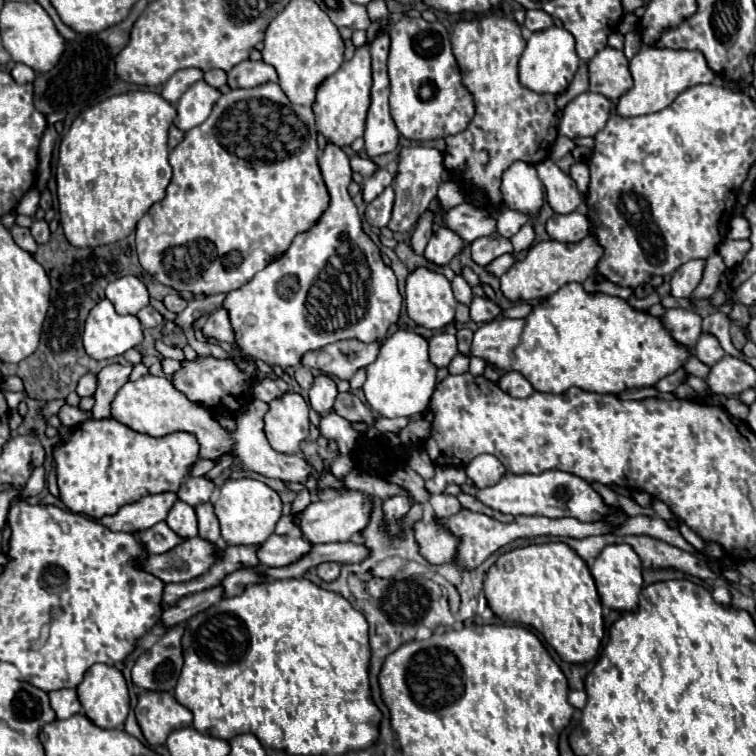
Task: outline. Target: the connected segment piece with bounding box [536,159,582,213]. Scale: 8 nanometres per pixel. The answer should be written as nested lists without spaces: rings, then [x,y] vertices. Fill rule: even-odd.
[[[552,159],[536,165],[536,171],[546,187],[546,199],[556,213],[572,213],[578,209],[582,197],[570,175],[566,175]]]

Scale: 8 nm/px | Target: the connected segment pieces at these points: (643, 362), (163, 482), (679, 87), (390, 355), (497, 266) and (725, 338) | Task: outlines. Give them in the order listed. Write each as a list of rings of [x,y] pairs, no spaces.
[[[568,283],[548,299],[540,301],[528,317],[504,319],[498,317],[474,331],[472,357],[480,357],[500,371],[520,371],[536,391],[564,393],[570,387],[580,387],[594,393],[622,393],[626,389],[652,387],[658,379],[678,371],[690,351],[678,345],[664,329],[662,321],[646,311],[632,309],[624,299],[604,293],[586,293],[580,283]]]
[[[88,419],[76,425],[68,435],[68,439],[60,439],[52,447],[52,457],[54,457],[62,503],[74,513],[84,513],[92,519],[100,519],[104,515],[114,515],[122,505],[134,503],[146,495],[156,495],[166,491],[176,493],[182,481],[190,477],[190,467],[198,461],[198,451],[200,445],[196,437],[192,437],[192,433],[176,431],[164,437],[150,437],[144,433],[136,433],[114,419]]]
[[[642,47],[630,61],[630,73],[634,79],[634,87],[618,101],[618,113],[624,117],[662,111],[684,89],[700,83],[712,83],[716,77],[712,69],[708,69],[708,63],[704,61],[704,55],[700,51],[676,51],[676,49],[660,49],[660,47]]]
[[[396,331],[382,347],[374,363],[366,367],[364,395],[372,411],[382,417],[408,417],[428,407],[436,385],[436,367],[428,359],[428,341],[412,331]]]
[[[502,255],[502,257],[498,257],[498,259],[494,259],[488,267],[486,267],[486,271],[490,271],[490,273],[494,273],[496,277],[500,277],[502,273],[506,273],[512,265],[514,265],[514,255]]]
[[[718,311],[718,313],[708,315],[708,317],[702,321],[702,331],[714,335],[714,337],[720,341],[722,349],[724,349],[728,355],[732,355],[732,357],[734,357],[734,355],[740,357],[738,351],[734,349],[732,341],[730,341],[730,321],[728,321],[728,317],[726,317],[724,313]]]

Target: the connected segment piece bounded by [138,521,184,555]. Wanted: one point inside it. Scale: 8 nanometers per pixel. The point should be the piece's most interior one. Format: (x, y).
(158, 539)

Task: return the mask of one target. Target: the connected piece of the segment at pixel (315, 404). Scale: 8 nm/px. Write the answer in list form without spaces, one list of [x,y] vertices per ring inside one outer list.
[[[318,375],[310,389],[310,405],[314,411],[324,415],[334,407],[336,395],[338,395],[336,383],[328,375]]]

